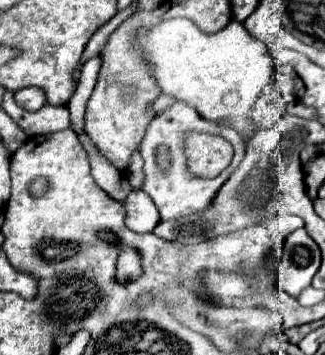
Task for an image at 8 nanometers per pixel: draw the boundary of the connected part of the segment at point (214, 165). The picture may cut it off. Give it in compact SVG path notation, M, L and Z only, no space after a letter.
M189 132L183 146L187 150L185 156L189 172L199 178L213 178L221 174L233 158L233 148L221 136Z

